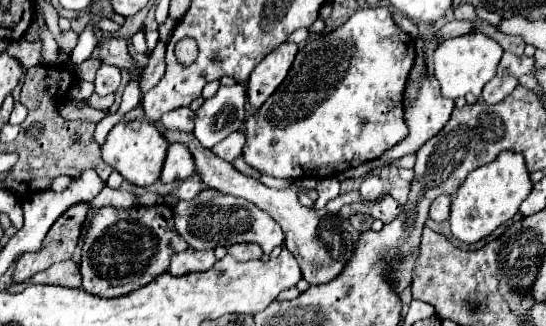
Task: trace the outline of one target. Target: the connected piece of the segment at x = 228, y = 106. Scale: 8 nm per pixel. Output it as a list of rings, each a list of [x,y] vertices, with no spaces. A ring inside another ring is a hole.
[[[241,84],[219,86],[217,94],[205,100],[203,106],[195,112],[195,138],[205,148],[213,148],[231,132],[241,130],[247,116],[245,102],[245,88]]]

